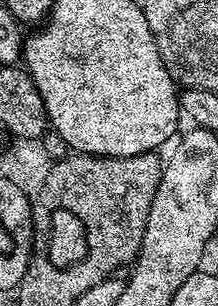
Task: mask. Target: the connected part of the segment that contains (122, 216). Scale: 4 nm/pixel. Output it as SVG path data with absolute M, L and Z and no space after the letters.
M77 151L69 154L71 157L62 157L55 160L52 164L51 171L48 172L47 182L44 183L43 193L50 195L50 201L54 201L54 205L66 205L66 209L74 209L74 213L78 213L78 217L82 217L82 221L86 221L86 229L90 229L89 239L90 245L94 245L94 265L98 265L98 269L109 269L112 273L120 270L121 265L129 266L131 262L137 258L138 252L142 250L142 240L144 239L144 231L148 223L148 215L152 207L152 199L158 190L158 184L162 178L162 170L164 168L163 158L158 158L157 152L137 153L131 157L96 157L92 153L80 153Z

